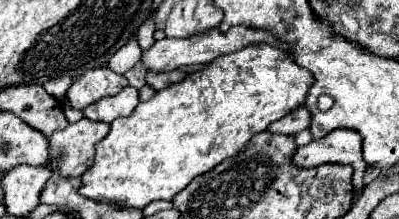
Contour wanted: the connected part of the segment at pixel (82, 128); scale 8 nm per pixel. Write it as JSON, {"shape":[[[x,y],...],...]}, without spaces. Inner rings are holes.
{"shape":[[[80,119],[76,123],[70,123],[66,129],[56,131],[50,135],[48,149],[50,153],[58,153],[58,157],[54,157],[50,165],[56,167],[64,179],[80,177],[92,163],[94,145],[106,137],[108,127],[110,125],[102,121]]]}

